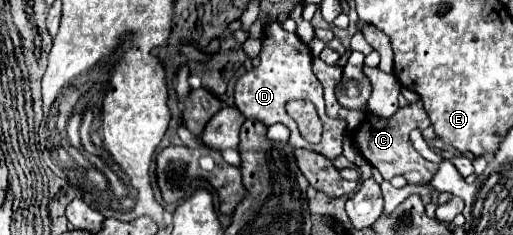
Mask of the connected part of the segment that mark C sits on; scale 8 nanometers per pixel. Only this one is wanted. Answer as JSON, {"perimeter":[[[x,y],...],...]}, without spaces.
{"perimeter":[[[415,101],[415,103],[407,103],[405,107],[399,107],[395,115],[387,117],[387,119],[381,119],[373,113],[367,113],[365,119],[361,121],[361,125],[357,127],[353,139],[355,139],[355,145],[359,149],[359,153],[383,175],[383,179],[393,179],[395,175],[403,175],[407,179],[407,183],[421,183],[423,181],[429,181],[439,165],[437,163],[431,163],[427,159],[423,159],[411,145],[409,141],[409,133],[413,129],[423,129],[429,127],[429,117],[423,109],[423,103],[421,101]]]}

